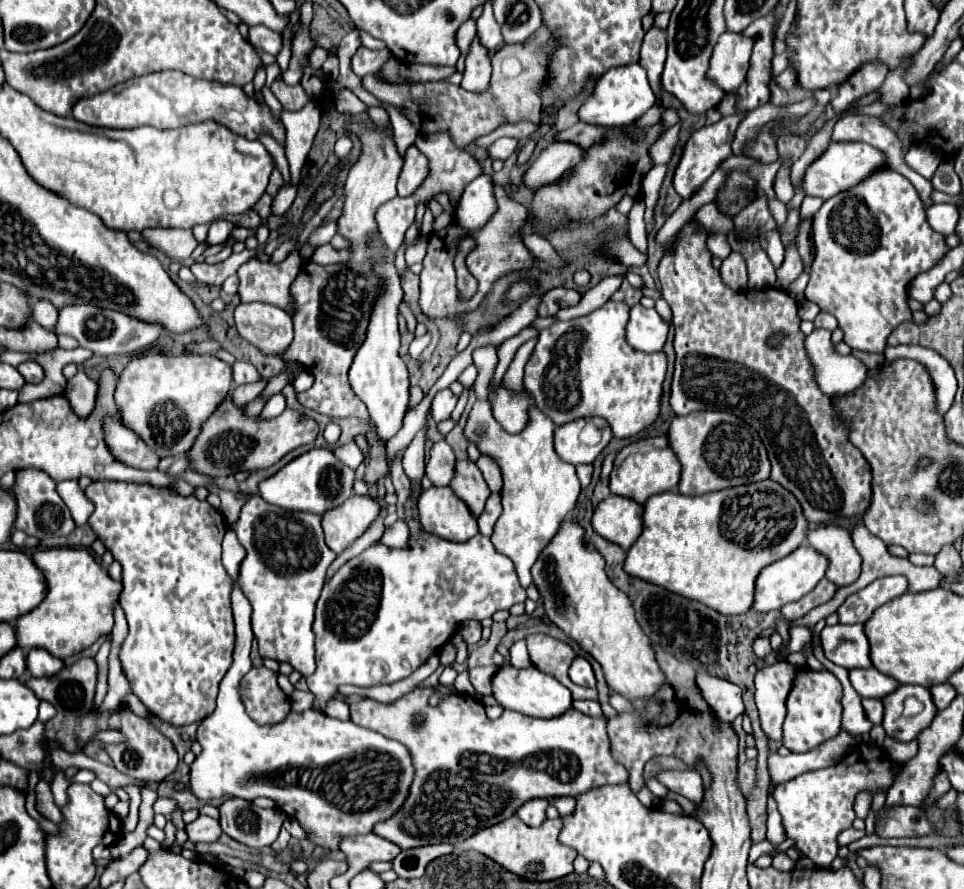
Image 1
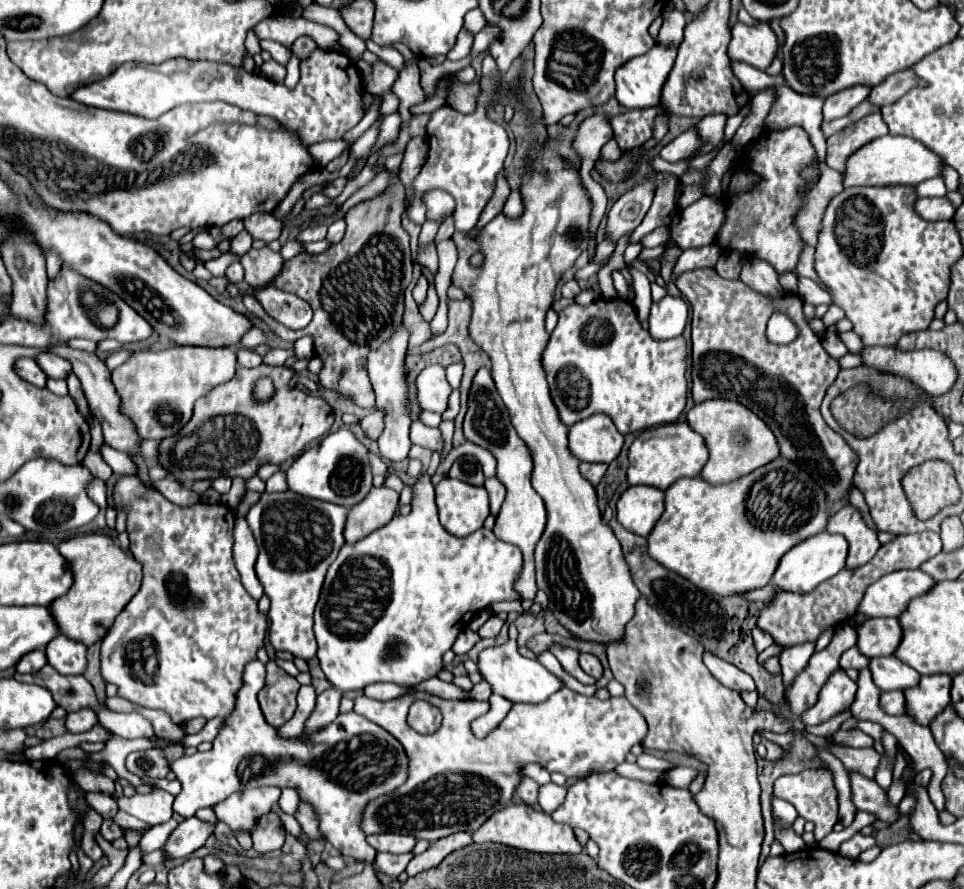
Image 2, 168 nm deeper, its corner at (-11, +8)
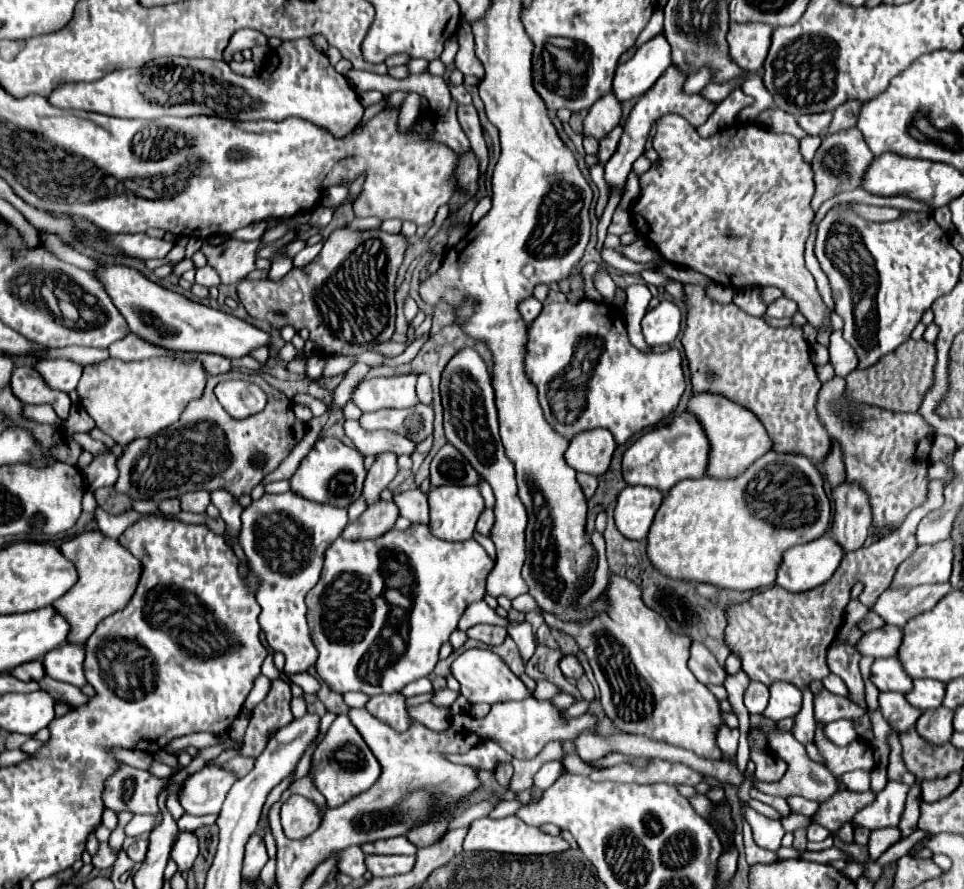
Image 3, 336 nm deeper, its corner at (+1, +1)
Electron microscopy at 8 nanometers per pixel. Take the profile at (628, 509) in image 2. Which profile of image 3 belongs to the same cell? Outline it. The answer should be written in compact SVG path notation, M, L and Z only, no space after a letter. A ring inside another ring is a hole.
M628 485L622 489L614 511L614 521L620 533L632 539L646 539L662 499L664 495L652 487Z

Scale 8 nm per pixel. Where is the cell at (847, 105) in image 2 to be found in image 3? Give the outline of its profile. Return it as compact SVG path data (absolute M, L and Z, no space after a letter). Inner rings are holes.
M816 113L816 115L800 115L798 125L808 135L822 135L832 121L832 113Z

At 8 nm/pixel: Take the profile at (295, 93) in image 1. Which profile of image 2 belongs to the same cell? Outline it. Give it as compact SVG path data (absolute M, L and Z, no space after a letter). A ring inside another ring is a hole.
M268 60L262 64L262 72L268 74L268 78L272 78L274 82L284 82L286 78L286 68L274 60Z

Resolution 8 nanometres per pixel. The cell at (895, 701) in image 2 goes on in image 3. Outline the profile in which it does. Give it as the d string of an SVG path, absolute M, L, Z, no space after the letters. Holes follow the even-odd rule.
M886 691L880 693L880 709L884 719L890 723L890 727L894 727L896 731L904 731L904 729L912 729L918 721L918 717L922 715L920 709L912 707L906 701L904 693L896 693L896 691Z

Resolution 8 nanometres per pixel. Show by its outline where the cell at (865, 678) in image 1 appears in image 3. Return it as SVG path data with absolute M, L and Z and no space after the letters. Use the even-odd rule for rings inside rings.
M888 657L888 659L876 659L872 665L872 683L880 691L900 691L908 693L912 689L912 679L904 671L902 663L898 657Z

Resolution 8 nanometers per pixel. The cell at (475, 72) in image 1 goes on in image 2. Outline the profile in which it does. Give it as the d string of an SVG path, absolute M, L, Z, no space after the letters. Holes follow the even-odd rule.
M478 78L474 82L456 83L452 84L447 91L446 104L458 110L458 112L464 112L464 114L470 114L476 110L476 94L480 90L480 82Z

